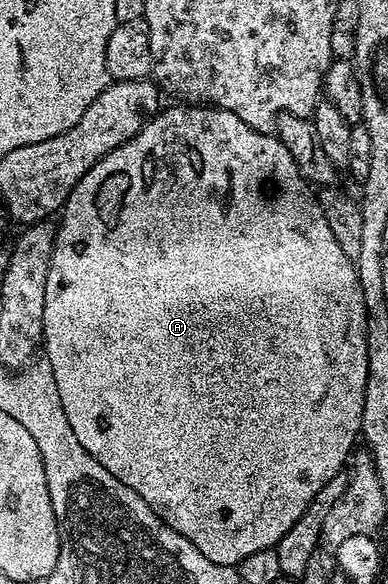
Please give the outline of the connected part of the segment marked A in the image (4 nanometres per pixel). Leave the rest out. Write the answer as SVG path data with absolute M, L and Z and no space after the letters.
M173 104L173 107L171 107L171 108L170 108L170 110L165 110L165 111L164 111L164 110L165 110L165 109L162 109L162 110L161 110L161 111L160 111L160 112L158 112L158 113L156 113L156 114L154 114L154 115L153 115L153 117L152 117L152 118L150 118L150 119L149 119L149 121L148 121L148 122L146 122L146 124L145 124L145 126L144 126L144 127L143 127L143 129L142 129L142 130L140 130L140 132L138 132L138 134L136 134L136 136L135 136L135 137L134 137L134 138L132 138L132 139L131 139L131 140L127 140L127 141L126 141L126 142L125 142L125 143L124 143L124 144L123 144L123 145L122 145L122 146L120 146L120 147L119 147L119 148L115 148L115 149L114 149L114 150L112 150L112 152L111 152L111 153L109 153L109 154L108 154L108 155L107 155L107 156L103 156L103 157L102 157L102 158L101 158L101 159L99 159L99 160L98 160L98 162L97 162L97 163L95 163L95 164L94 164L94 165L93 165L93 167L92 167L92 168L91 168L91 169L89 169L89 171L87 171L87 173L85 173L85 175L83 175L83 176L82 176L82 178L81 178L81 179L80 179L80 180L79 180L79 184L75 184L75 188L74 188L74 189L73 189L73 190L72 190L72 192L71 192L71 193L69 193L69 198L68 198L68 200L66 200L66 202L65 202L65 205L64 205L64 207L63 207L63 209L62 209L62 210L61 210L61 211L60 211L60 214L59 214L59 219L60 219L60 218L61 218L61 223L60 223L60 222L59 222L59 221L58 221L58 222L57 222L57 223L56 223L56 226L55 226L55 237L54 237L54 239L53 239L53 255L52 255L52 256L51 256L51 264L50 264L50 265L49 265L49 271L48 271L48 272L47 272L47 292L46 292L46 293L45 293L45 299L44 299L44 300L43 300L43 332L42 332L42 333L41 333L41 336L42 336L42 339L43 339L43 354L44 354L44 350L45 350L45 354L46 354L46 355L45 355L45 354L44 354L44 357L45 357L45 358L46 358L46 359L47 359L47 361L48 361L48 364L49 364L49 367L50 367L50 368L51 368L51 372L52 372L52 373L53 373L53 375L54 375L54 376L55 376L55 388L59 388L59 400L63 400L63 412L67 412L67 424L71 424L71 432L75 432L75 436L76 436L76 437L78 437L78 439L79 439L79 444L83 444L83 448L87 448L87 452L88 452L88 453L89 453L89 454L90 454L90 455L91 455L91 456L95 456L95 460L99 460L99 464L103 464L103 468L107 468L107 472L111 472L111 476L115 476L115 480L119 480L119 481L120 481L120 482L122 482L122 483L123 483L123 484L127 484L127 488L131 488L131 489L132 489L132 490L134 490L134 492L135 492L135 493L136 493L136 494L138 494L138 495L139 495L139 497L141 497L141 499L142 499L142 500L143 500L143 501L145 501L145 503L147 503L147 504L148 504L148 506L150 506L150 507L151 507L151 508L152 508L152 510L153 510L153 511L155 511L155 512L156 512L156 513L157 513L157 516L158 516L158 518L160 518L160 519L161 519L161 521L162 521L162 522L165 522L165 523L167 523L167 524L168 524L168 526L170 526L170 528L171 528L171 529L172 529L172 530L174 530L174 531L175 531L175 532L179 532L179 536L183 536L183 537L184 537L184 538L186 538L186 539L187 539L187 540L191 540L191 544L195 544L195 548L199 548L199 552L203 552L203 556L207 556L207 560L211 560L211 561L212 561L212 562L214 562L214 564L223 564L223 565L224 565L224 566L232 566L232 567L234 567L234 568L236 568L236 566L238 566L238 564L240 564L240 562L242 562L242 561L243 561L243 560L245 560L245 559L246 559L246 558L247 558L247 556L251 556L251 552L259 552L259 551L260 551L260 550L272 550L272 549L274 549L274 547L276 547L276 545L277 545L277 541L278 541L278 540L280 540L280 538L282 538L282 537L283 537L283 535L284 535L284 534L285 534L285 533L286 533L286 532L287 532L287 528L291 528L291 524L295 524L295 520L299 520L299 516L303 516L303 512L304 512L304 511L305 511L305 509L306 509L306 508L307 508L307 504L311 504L311 500L315 500L315 492L319 492L319 488L323 488L323 484L327 484L327 480L331 480L331 476L335 476L335 475L336 475L336 474L339 474L339 473L342 473L342 471L344 471L344 470L345 470L345 469L346 469L346 466L347 466L347 463L348 463L348 461L349 461L349 459L350 459L350 457L351 457L351 455L352 455L352 453L353 453L353 451L354 451L354 449L355 449L355 447L356 447L356 446L357 446L357 445L358 445L358 442L359 442L359 435L360 435L360 433L361 433L361 417L362 417L362 416L363 416L363 392L364 392L364 391L365 391L365 389L366 389L366 388L367 388L367 340L366 340L366 339L365 339L365 305L364 305L364 304L363 304L363 292L362 292L362 291L361 291L361 289L360 289L360 288L359 288L359 280L358 280L358 279L357 279L357 268L356 268L356 265L355 265L355 262L354 262L354 261L353 261L353 260L351 260L351 259L349 259L349 258L348 258L348 257L347 257L347 256L345 256L345 255L344 255L344 254L343 254L343 250L342 250L342 249L341 249L341 248L340 248L340 246L339 246L339 242L338 242L338 241L336 241L336 240L335 240L335 237L334 237L334 233L332 233L332 232L331 232L331 229L330 229L330 225L328 225L328 224L327 224L327 220L325 220L325 219L324 219L324 210L323 210L323 208L322 208L322 207L321 207L321 206L320 206L320 200L319 200L319 198L318 198L318 195L317 195L317 194L316 194L316 193L315 193L315 190L314 190L314 187L313 187L313 186L312 186L312 185L311 185L311 183L309 183L309 182L308 182L308 180L307 180L307 179L305 179L305 177L304 177L304 176L303 176L303 175L302 175L302 174L301 174L301 170L300 170L300 169L299 169L299 167L297 167L297 165L296 165L296 164L295 164L295 160L294 160L294 159L293 159L293 157L292 157L292 156L291 156L291 152L287 152L287 148L286 148L286 147L285 147L285 145L283 145L283 144L282 144L282 143L281 143L281 139L280 139L280 138L278 138L278 137L276 137L276 136L274 136L274 135L273 135L273 134L272 134L272 133L269 133L269 132L266 132L266 131L263 131L263 130L256 130L256 129L255 129L255 128L251 128L251 127L250 127L250 126L248 126L248 125L247 125L247 124L243 124L243 120L239 120L239 116L235 116L235 112L231 112L231 111L230 111L230 110L218 110L218 109L217 109L217 107L216 107L216 106L206 106L206 105L204 105L204 104Z

